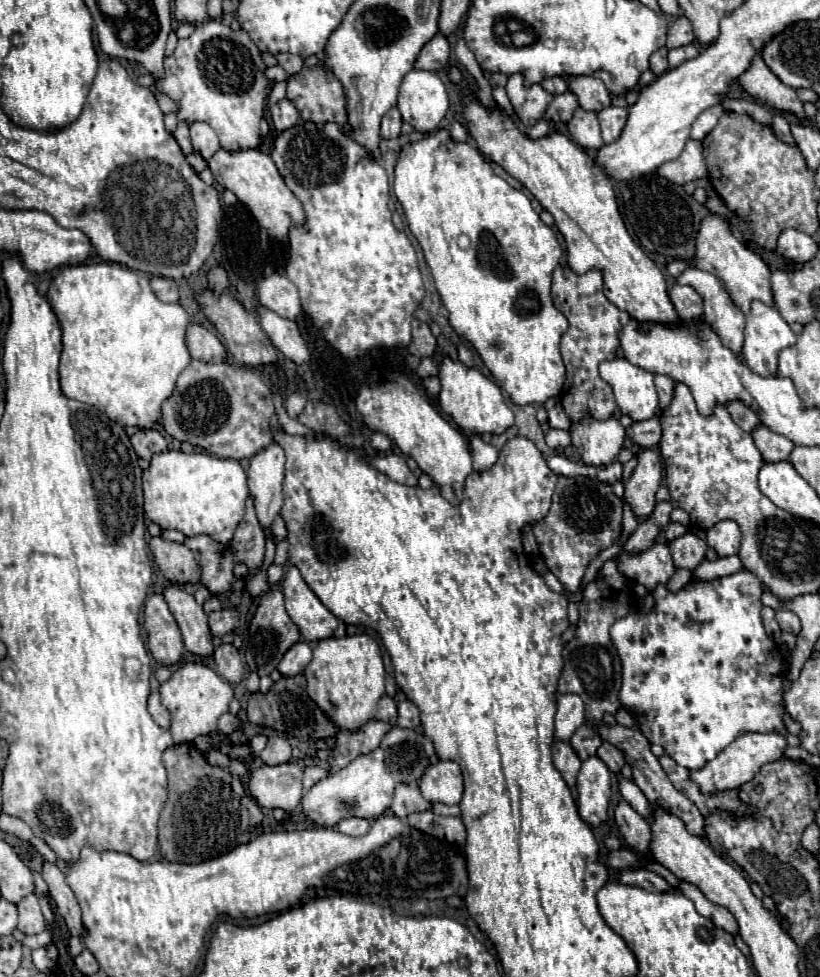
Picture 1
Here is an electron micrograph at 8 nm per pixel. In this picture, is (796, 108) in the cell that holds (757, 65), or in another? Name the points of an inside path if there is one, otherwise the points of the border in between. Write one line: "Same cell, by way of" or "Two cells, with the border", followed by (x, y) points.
Same cell, by way of (772, 92)

